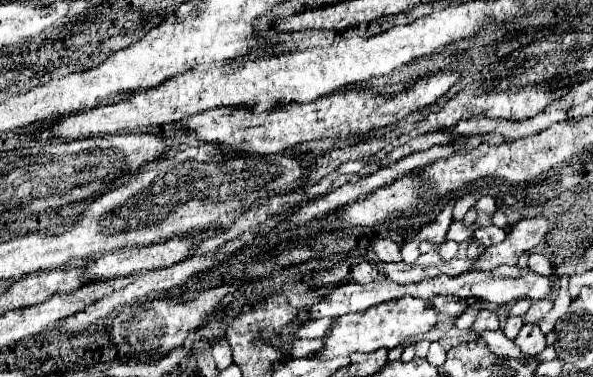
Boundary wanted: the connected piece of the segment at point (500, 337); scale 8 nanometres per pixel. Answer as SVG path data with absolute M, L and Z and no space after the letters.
M500 329L496 331L482 331L480 337L486 341L486 345L490 347L490 351L498 357L516 357L516 359L528 359L526 355L520 353L520 349L504 337L504 333Z

